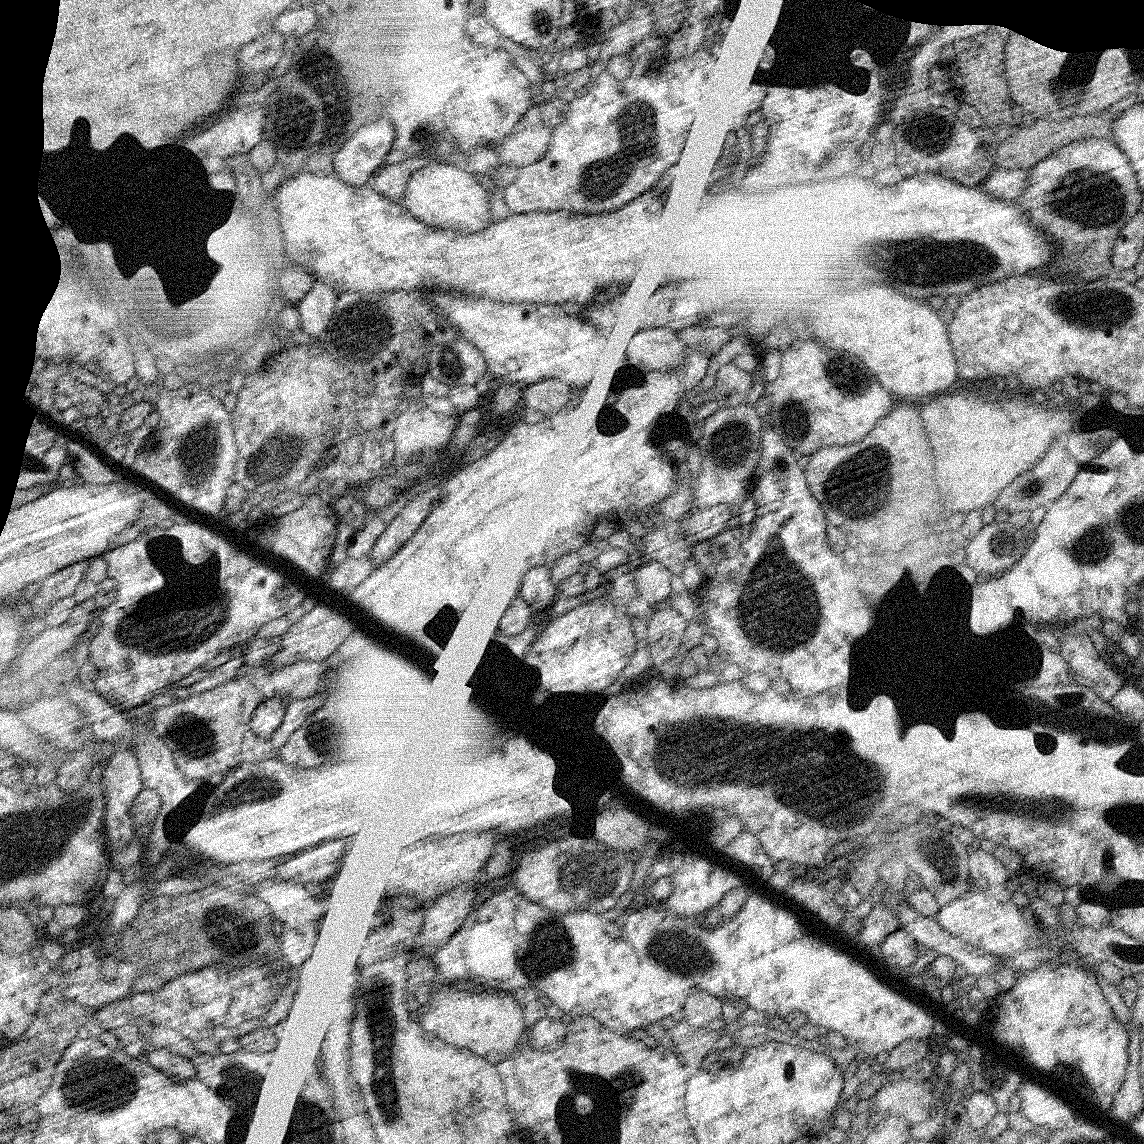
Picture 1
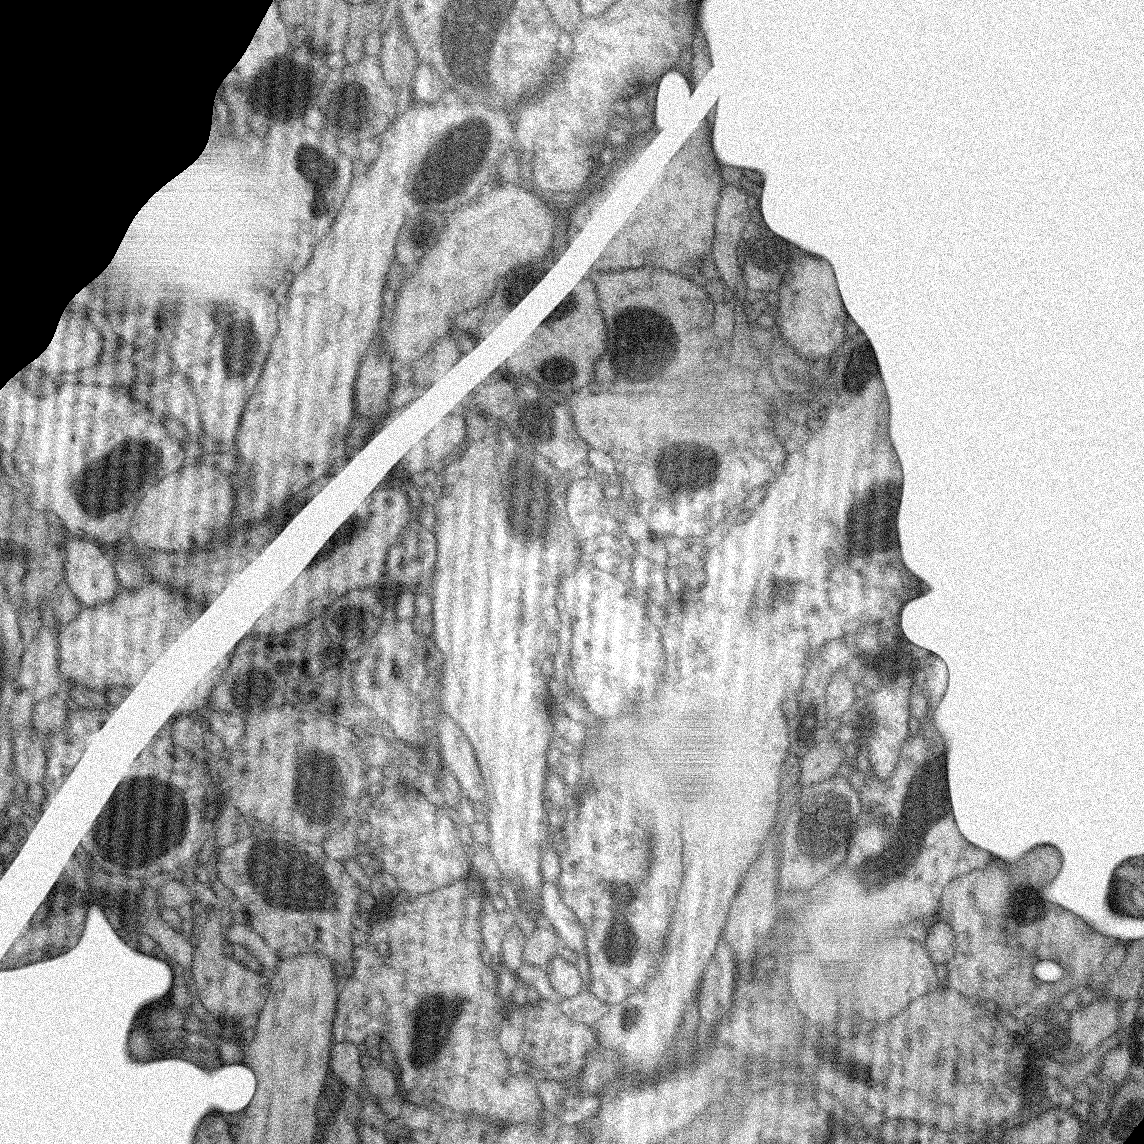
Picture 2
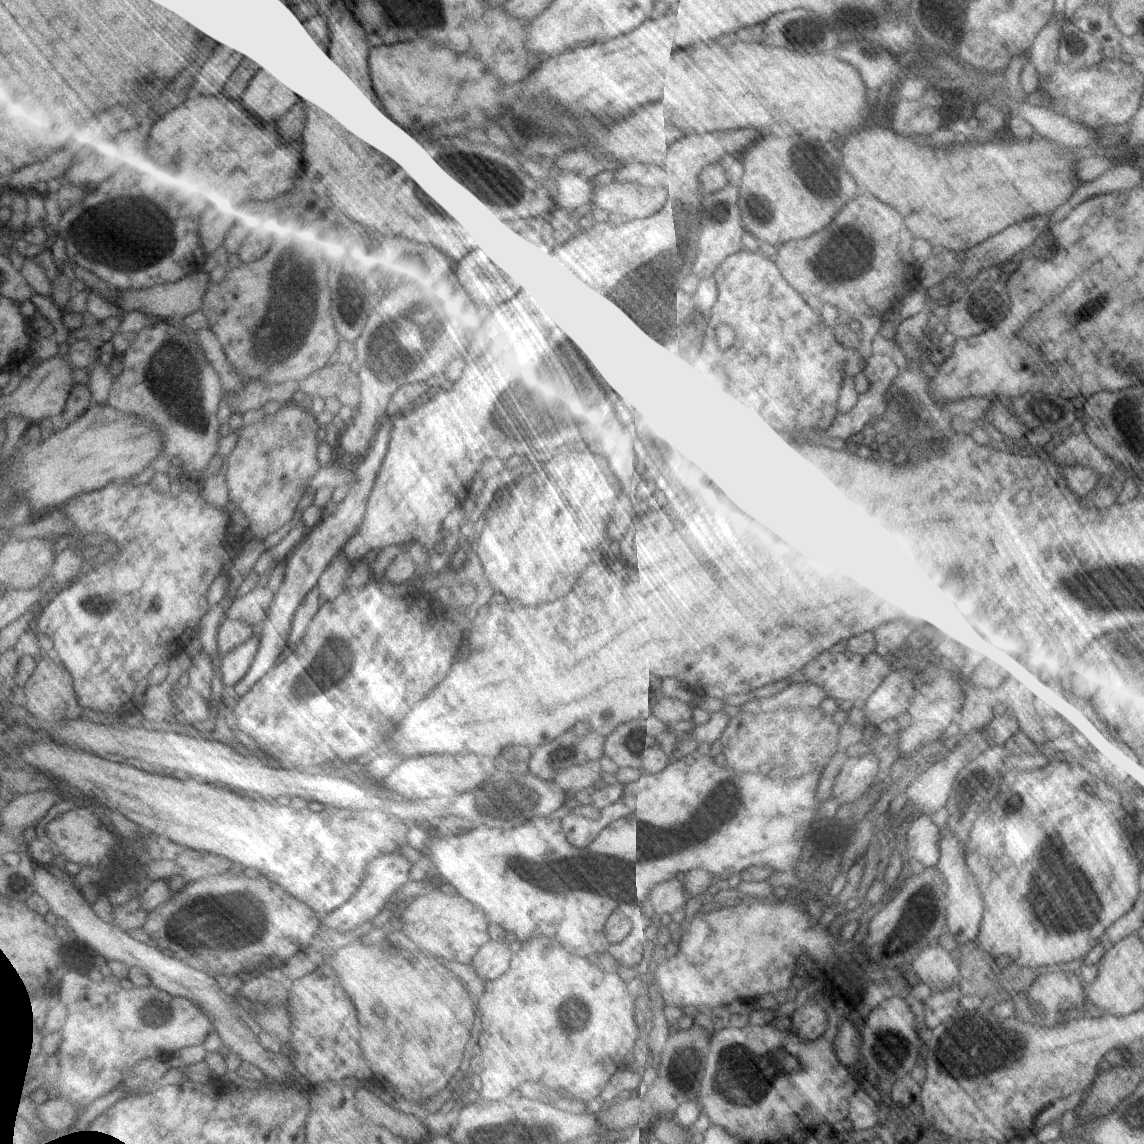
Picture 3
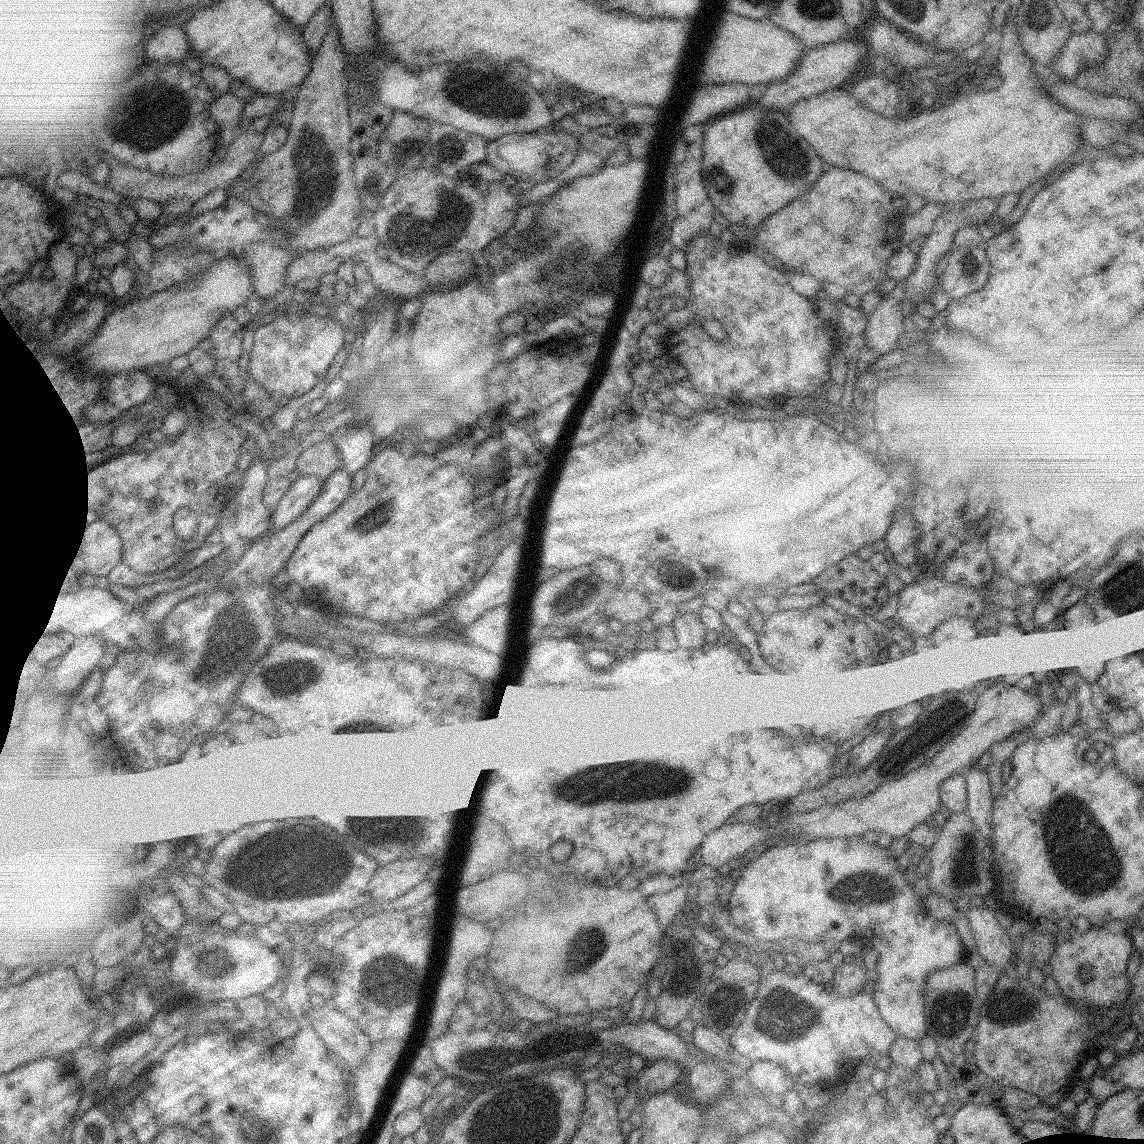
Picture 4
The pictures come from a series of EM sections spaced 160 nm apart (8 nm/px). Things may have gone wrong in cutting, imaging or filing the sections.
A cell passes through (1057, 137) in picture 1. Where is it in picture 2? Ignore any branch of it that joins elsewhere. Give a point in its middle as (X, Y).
(397, 61)

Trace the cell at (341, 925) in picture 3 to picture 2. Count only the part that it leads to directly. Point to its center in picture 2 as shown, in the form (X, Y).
(814, 994)

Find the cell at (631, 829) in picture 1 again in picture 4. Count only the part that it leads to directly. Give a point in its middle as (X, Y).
(629, 608)

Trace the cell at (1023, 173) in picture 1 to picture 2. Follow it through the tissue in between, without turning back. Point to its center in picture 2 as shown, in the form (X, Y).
(428, 87)

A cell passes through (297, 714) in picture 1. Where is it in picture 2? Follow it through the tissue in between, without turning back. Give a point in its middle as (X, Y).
(562, 916)

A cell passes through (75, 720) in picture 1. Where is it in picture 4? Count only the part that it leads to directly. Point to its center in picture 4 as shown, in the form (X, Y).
(103, 548)

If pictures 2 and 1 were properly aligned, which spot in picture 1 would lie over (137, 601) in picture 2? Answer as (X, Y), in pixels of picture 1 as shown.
(359, 220)

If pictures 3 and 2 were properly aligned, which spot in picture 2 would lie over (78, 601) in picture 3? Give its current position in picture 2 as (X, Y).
(415, 1063)

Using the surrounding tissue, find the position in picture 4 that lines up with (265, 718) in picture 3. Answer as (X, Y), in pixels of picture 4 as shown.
(315, 567)

